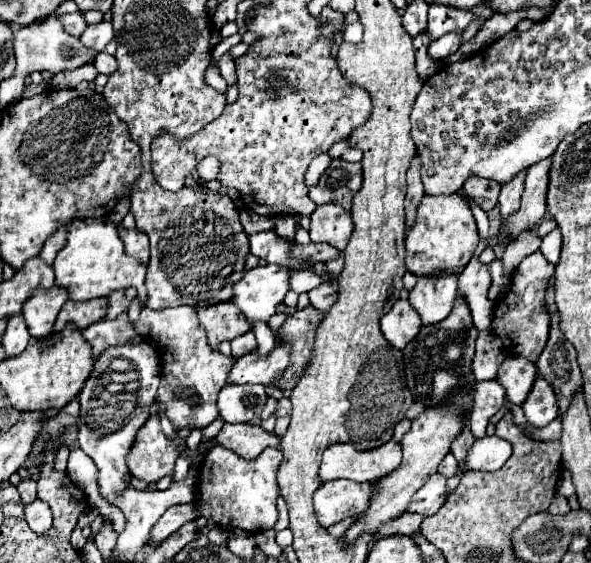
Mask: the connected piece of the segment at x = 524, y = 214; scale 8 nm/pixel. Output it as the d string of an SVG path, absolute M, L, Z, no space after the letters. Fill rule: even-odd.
M552 157L526 169L522 207L520 207L518 215L514 215L514 219L510 219L510 223L506 223L500 229L500 245L502 247L506 247L506 235L504 235L506 227L514 227L514 231L518 231L518 235L520 235L522 231L532 229L532 227L536 227L536 223L542 221L542 217L546 213L550 161L552 161Z

